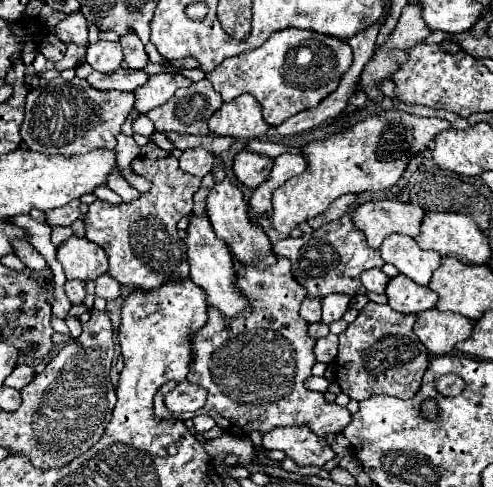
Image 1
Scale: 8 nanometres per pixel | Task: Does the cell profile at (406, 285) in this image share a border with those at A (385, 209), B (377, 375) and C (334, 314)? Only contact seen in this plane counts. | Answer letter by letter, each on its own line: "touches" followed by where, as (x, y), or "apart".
A: apart
B: touches (400, 311)
C: apart

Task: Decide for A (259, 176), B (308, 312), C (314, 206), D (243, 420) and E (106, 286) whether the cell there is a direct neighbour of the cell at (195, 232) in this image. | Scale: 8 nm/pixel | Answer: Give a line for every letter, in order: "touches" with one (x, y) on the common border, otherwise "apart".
A: apart
B: apart
C: apart
D: touches (239, 292)
E: apart

